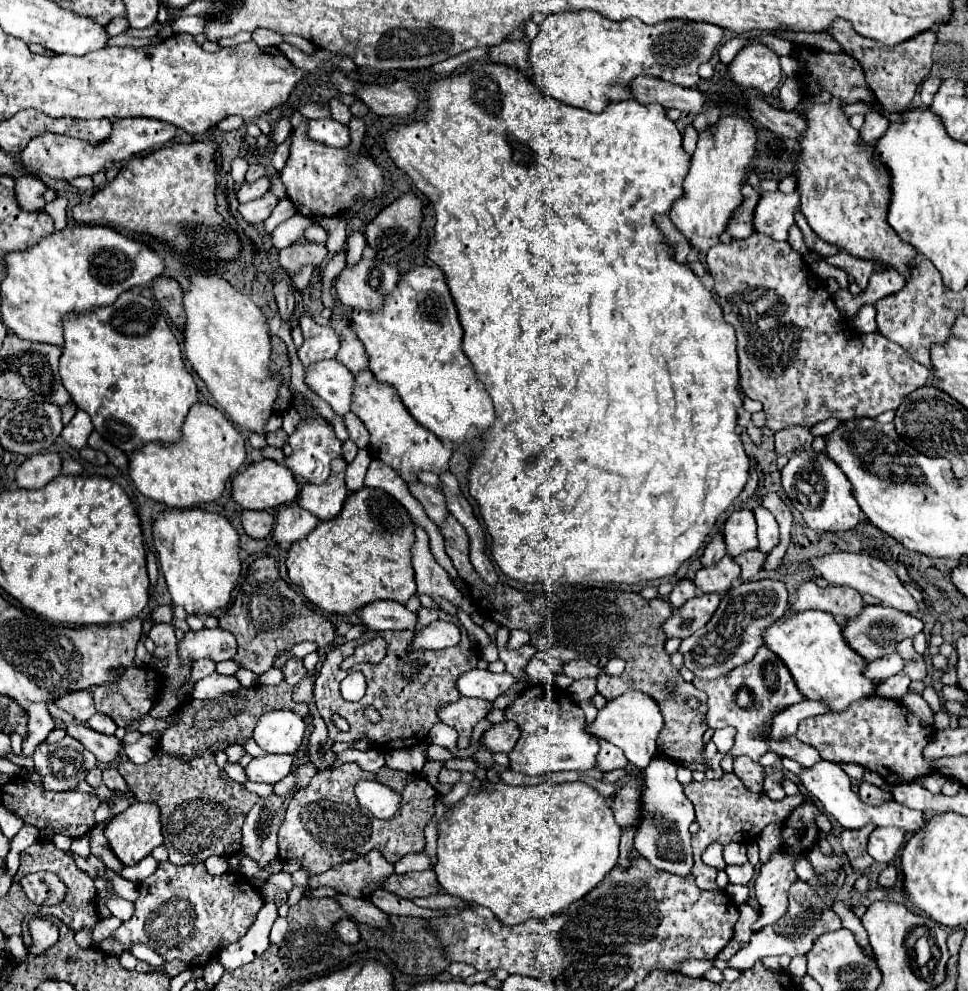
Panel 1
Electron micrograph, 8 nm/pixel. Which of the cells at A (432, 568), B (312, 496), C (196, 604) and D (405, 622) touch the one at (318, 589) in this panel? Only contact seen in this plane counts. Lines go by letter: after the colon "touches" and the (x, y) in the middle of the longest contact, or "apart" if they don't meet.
A: touches (411, 559)
B: touches (339, 512)
C: apart
D: touches (381, 600)

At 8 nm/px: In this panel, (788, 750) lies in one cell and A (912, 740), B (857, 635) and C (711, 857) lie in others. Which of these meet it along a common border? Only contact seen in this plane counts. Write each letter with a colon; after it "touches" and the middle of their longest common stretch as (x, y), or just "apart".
A: touches (811, 745)
B: apart
C: apart

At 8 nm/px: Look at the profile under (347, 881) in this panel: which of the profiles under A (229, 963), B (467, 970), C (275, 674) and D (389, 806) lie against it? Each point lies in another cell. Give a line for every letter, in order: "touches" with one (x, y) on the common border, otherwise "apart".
A: apart
B: apart
C: apart
D: apart

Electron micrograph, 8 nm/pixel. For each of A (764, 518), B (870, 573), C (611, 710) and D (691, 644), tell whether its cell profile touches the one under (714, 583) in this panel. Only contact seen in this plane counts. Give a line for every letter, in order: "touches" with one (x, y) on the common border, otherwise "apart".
A: apart
B: apart
C: apart
D: touches (730, 587)

